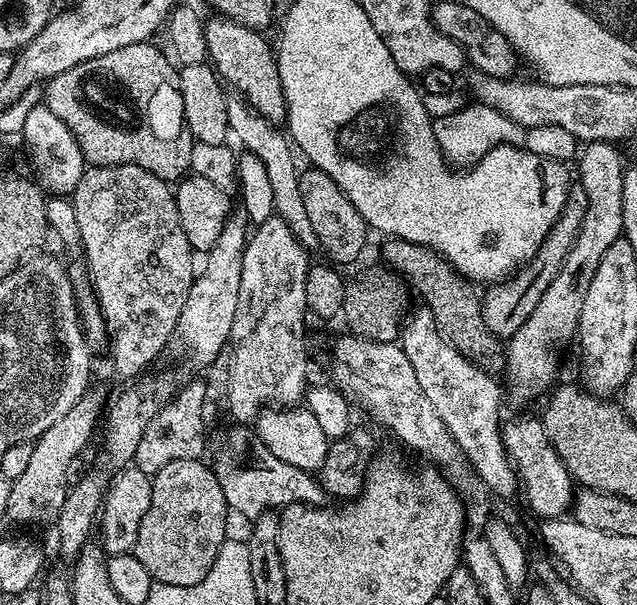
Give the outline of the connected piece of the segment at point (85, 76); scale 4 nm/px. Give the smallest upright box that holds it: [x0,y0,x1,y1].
[43,41,194,181]

